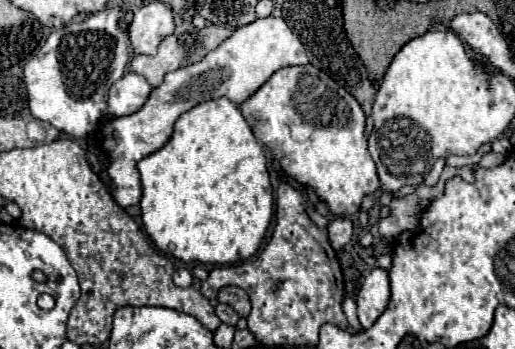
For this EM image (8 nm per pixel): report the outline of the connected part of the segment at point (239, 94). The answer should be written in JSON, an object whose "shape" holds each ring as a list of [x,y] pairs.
{"shape":[[[266,17],[236,29],[230,39],[226,39],[220,47],[210,51],[198,63],[190,63],[172,73],[166,73],[162,85],[152,89],[150,99],[140,111],[126,117],[110,119],[102,125],[101,148],[108,157],[112,157],[108,175],[116,185],[116,203],[122,207],[140,203],[142,183],[136,165],[140,159],[152,155],[170,141],[174,125],[182,113],[196,107],[198,103],[218,97],[228,97],[232,103],[240,105],[250,95],[254,95],[278,69],[306,63],[308,55],[304,51],[304,45],[294,37],[286,21],[282,17]]]}

